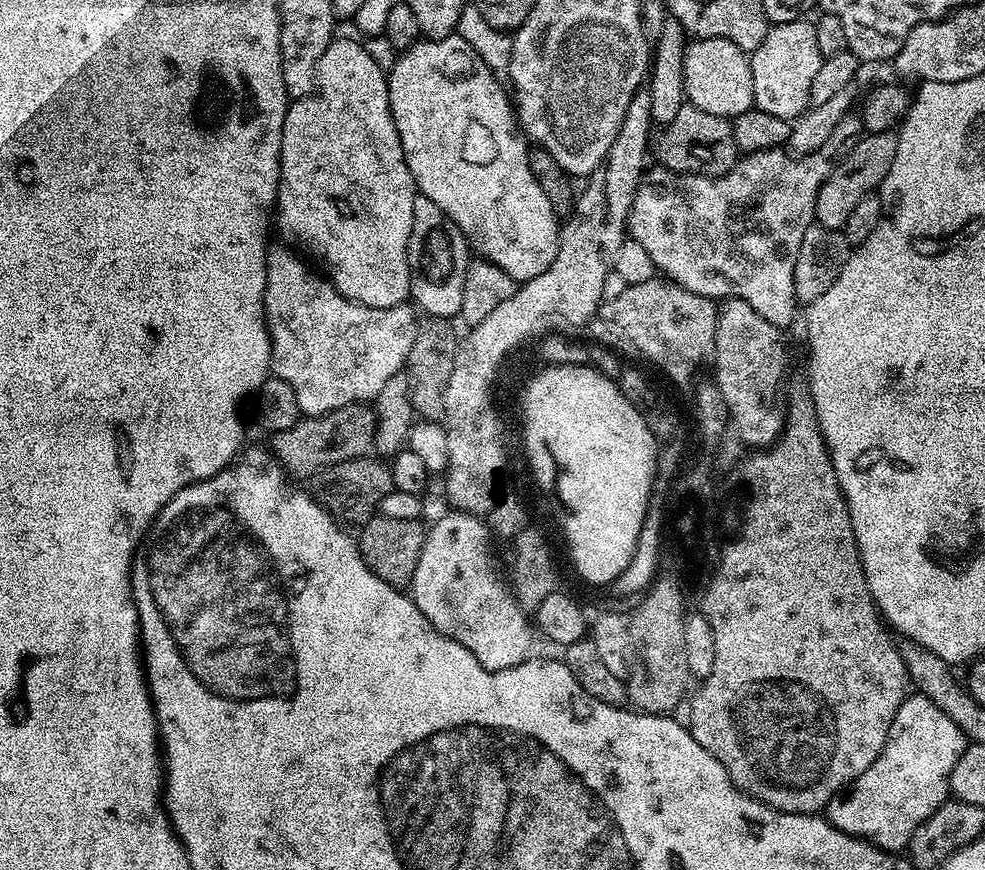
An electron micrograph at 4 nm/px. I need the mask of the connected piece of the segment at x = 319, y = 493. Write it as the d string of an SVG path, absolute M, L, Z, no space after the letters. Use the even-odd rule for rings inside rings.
M365 454L356 460L347 460L321 468L314 477L314 499L331 516L345 525L363 526L377 515L382 498L392 492L392 470L383 459ZM372 459L372 460L371 460ZM345 520L345 521L344 521ZM348 523L348 524L347 524Z

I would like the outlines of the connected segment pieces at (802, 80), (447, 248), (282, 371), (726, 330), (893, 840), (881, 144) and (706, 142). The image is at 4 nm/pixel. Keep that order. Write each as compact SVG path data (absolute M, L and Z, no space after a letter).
M803 19L769 27L766 38L762 38L762 46L750 53L750 59L755 107L766 114L774 114L774 118L789 122L808 111L810 86L818 74L822 59L818 50L815 23Z
M417 194L414 198L414 218L410 222L410 242L408 243L408 268L412 271L410 296L413 301L416 299L415 307L421 313L426 312L424 314L429 317L459 317L462 306L462 285L466 282L469 259L468 239L464 237L462 230L458 230L456 222L448 217L447 212L434 206L434 202L430 202L430 198Z
M269 247L266 258L264 321L272 343L271 375L293 388L304 416L321 416L351 404L375 401L378 390L386 386L388 379L405 371L418 325L417 313L407 303L389 308L353 304L332 285L331 280L319 271L311 272L291 247L279 247Z
M727 299L717 313L712 359L716 364L714 381L725 399L731 431L752 450L763 450L775 444L784 429L786 404L781 397L780 400L776 397L784 376L784 363L788 360L784 336L781 329L766 322L744 299Z
M905 695L898 714L894 714L882 754L874 758L870 770L828 803L826 819L848 836L861 837L886 852L903 853L918 826L949 799L950 774L965 747L963 730L954 726L930 698Z
M895 131L869 132L861 136L818 190L815 223L824 228L843 229L848 217L853 213L854 206L857 206L862 198L873 195L884 183L897 150L898 135Z
M684 103L682 110L674 117L674 122L659 129L660 137L654 140L654 156L671 172L686 176L721 176L726 174L738 159L738 149L734 142L732 120L727 116L706 114L690 103Z

